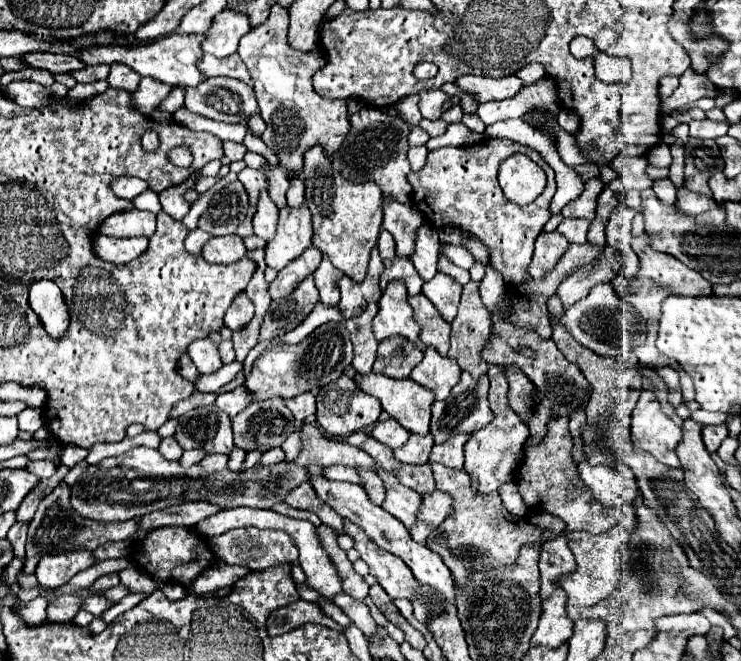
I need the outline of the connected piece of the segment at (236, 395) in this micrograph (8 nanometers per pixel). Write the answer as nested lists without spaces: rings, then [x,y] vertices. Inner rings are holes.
[[[235,387],[231,393],[223,393],[215,399],[215,405],[223,409],[229,417],[235,417],[239,411],[243,411],[251,403],[251,395],[243,387]]]

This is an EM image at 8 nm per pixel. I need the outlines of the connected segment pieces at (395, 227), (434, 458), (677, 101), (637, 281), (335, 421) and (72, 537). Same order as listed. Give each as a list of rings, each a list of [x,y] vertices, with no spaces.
[[[387,201],[385,203],[385,217],[383,217],[383,229],[387,229],[395,239],[397,257],[411,257],[415,249],[415,235],[417,229],[425,223],[425,215],[411,203],[397,203]]]
[[[453,435],[441,445],[433,445],[429,463],[441,463],[451,469],[463,469],[463,445],[467,443],[469,435]]]
[[[687,69],[679,79],[681,79],[681,85],[673,91],[673,95],[661,101],[661,113],[677,110],[703,97],[717,97],[717,87],[707,79],[707,75],[699,75],[693,69]]]
[[[637,213],[635,219],[633,219],[633,239],[631,239],[631,247],[633,251],[637,253],[639,257],[639,269],[635,273],[635,277],[631,281],[625,283],[623,291],[619,289],[619,275],[611,281],[613,289],[625,299],[629,301],[639,313],[643,319],[659,319],[661,315],[661,303],[667,295],[671,293],[679,293],[679,295],[711,295],[712,285],[707,280],[703,279],[697,271],[685,267],[683,263],[679,263],[677,259],[673,259],[671,255],[665,255],[665,253],[659,253],[659,251],[653,251],[649,247],[649,239],[645,235],[645,229],[643,229],[643,215]]]
[[[341,375],[335,383],[329,383],[327,387],[319,389],[319,393],[317,393],[317,423],[327,435],[347,437],[347,435],[351,435],[363,427],[377,423],[379,413],[381,413],[379,401],[375,397],[359,391],[355,387],[353,379],[345,377],[345,375]]]
[[[59,483],[47,497],[41,499],[33,521],[29,523],[29,535],[27,535],[27,561],[23,571],[33,573],[37,567],[37,561],[41,555],[47,553],[67,553],[67,551],[79,551],[79,549],[89,549],[93,551],[95,547],[107,543],[107,541],[123,541],[131,539],[139,531],[139,519],[131,519],[125,523],[99,523],[91,519],[81,519],[73,507],[69,505],[69,487],[67,483]]]

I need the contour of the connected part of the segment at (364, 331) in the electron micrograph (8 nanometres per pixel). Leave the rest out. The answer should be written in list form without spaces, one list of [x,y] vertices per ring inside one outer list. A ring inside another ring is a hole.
[[[369,303],[367,309],[363,311],[363,315],[347,319],[347,331],[351,333],[351,343],[353,343],[353,369],[361,375],[371,373],[375,355],[377,355],[377,341],[373,337],[373,317],[377,315],[379,305],[377,303]]]

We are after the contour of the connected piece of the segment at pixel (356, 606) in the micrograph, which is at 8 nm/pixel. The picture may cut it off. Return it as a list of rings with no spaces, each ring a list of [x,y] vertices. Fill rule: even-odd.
[[[339,593],[339,595],[333,597],[333,603],[335,603],[337,607],[341,607],[345,615],[349,615],[349,619],[363,631],[363,635],[365,635],[367,639],[369,639],[371,635],[375,635],[377,625],[375,625],[375,621],[373,621],[373,617],[369,615],[369,609],[367,609],[367,605],[365,605],[363,601],[357,601],[357,599],[351,599],[351,597],[345,595],[345,593]]]

